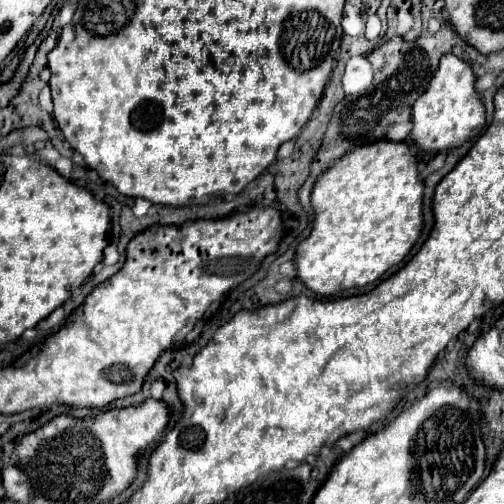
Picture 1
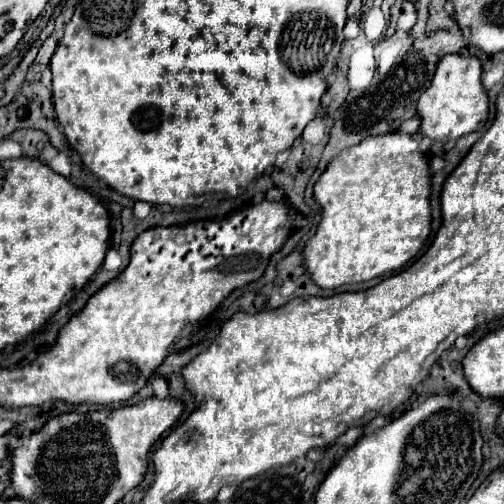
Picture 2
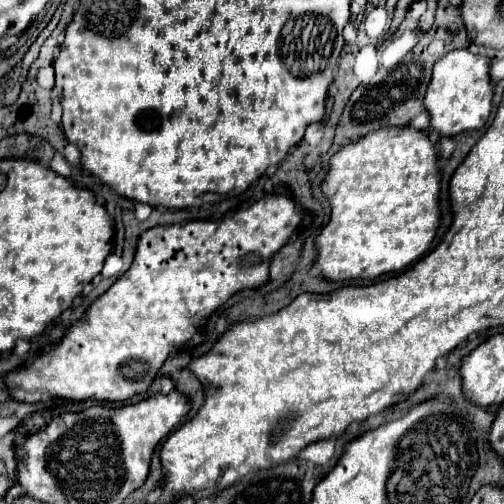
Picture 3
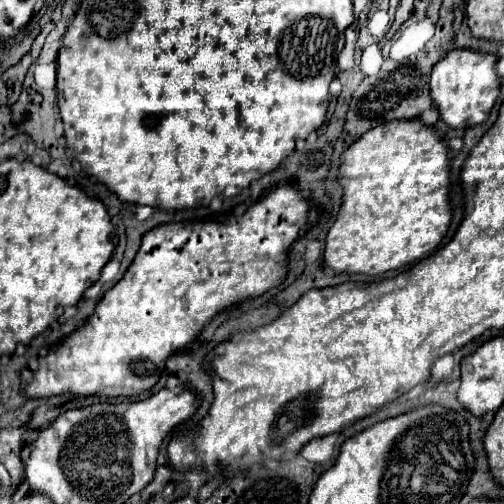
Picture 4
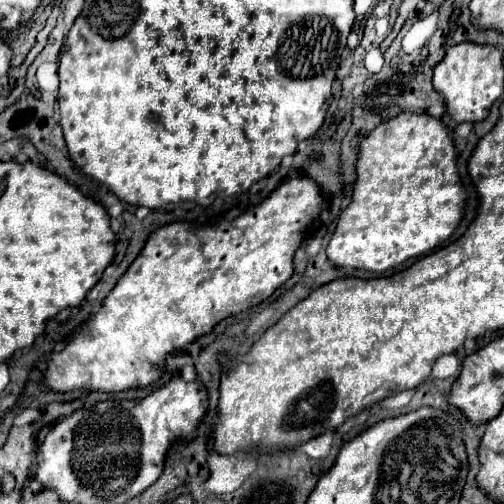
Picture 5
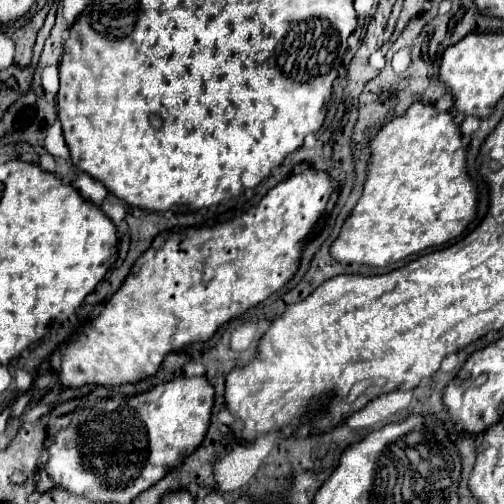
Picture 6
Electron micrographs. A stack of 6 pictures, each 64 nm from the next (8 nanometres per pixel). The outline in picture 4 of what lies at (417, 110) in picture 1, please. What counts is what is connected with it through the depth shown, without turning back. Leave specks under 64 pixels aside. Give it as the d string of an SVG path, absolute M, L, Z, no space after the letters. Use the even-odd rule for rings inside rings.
M454 48L440 60L430 78L432 100L440 110L440 118L450 128L470 128L488 120L488 114L500 94L500 76L496 72L496 54L476 52L468 48Z

